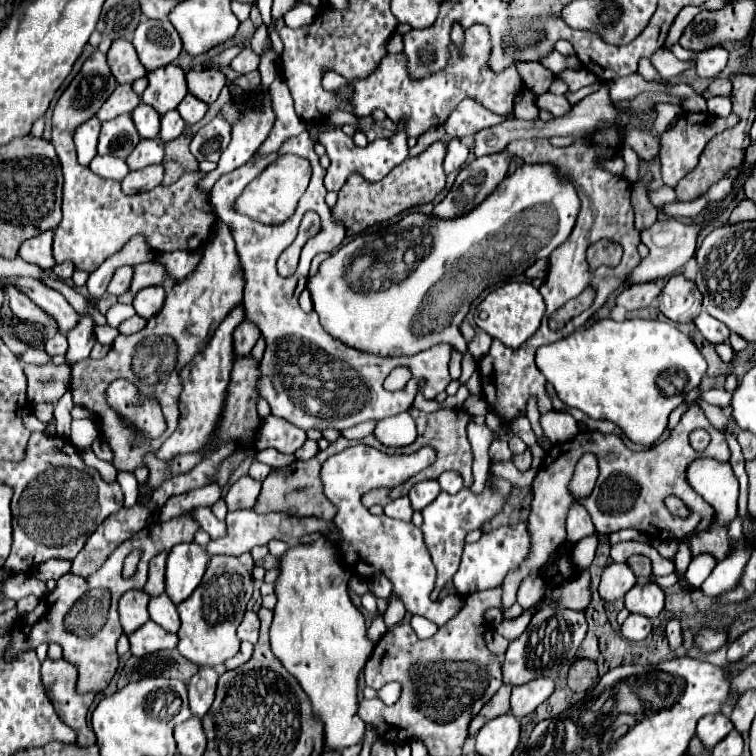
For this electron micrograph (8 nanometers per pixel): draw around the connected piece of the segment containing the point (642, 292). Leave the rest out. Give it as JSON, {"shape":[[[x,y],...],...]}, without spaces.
{"shape":[[[645,282],[645,284],[633,284],[625,288],[617,296],[617,304],[627,308],[627,310],[637,310],[637,308],[647,308],[657,296],[661,288],[655,282]]]}

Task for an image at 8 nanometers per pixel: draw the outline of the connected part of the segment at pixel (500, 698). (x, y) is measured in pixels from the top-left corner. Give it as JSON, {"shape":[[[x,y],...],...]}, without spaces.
{"shape":[[[503,684],[499,690],[497,690],[497,694],[481,708],[481,712],[477,714],[477,718],[473,718],[473,722],[471,722],[471,738],[491,720],[491,718],[497,718],[497,716],[501,716],[501,714],[505,714],[505,712],[509,712],[509,696],[511,696],[511,686],[509,684]]]}

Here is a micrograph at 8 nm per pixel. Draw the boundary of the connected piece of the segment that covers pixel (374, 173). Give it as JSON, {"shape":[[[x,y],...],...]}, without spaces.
{"shape":[[[403,124],[397,126],[397,134],[393,134],[391,138],[381,138],[381,140],[375,140],[375,142],[369,142],[365,148],[359,148],[355,146],[353,138],[343,134],[341,128],[325,128],[317,134],[317,140],[325,146],[327,150],[327,156],[331,158],[331,166],[327,170],[327,176],[325,176],[325,186],[327,190],[341,190],[341,186],[345,184],[347,176],[351,172],[361,172],[361,176],[369,182],[379,182],[383,180],[395,166],[399,166],[405,158],[407,158],[407,134],[405,134],[405,128]]]}

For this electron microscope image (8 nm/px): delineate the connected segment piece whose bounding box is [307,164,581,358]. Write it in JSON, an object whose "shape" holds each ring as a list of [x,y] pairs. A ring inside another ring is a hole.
{"shape":[[[523,164],[505,176],[481,206],[461,218],[443,220],[411,212],[394,227],[359,234],[351,240],[353,244],[341,246],[307,282],[315,312],[327,334],[375,356],[413,356],[437,344],[451,344],[467,354],[469,348],[459,326],[469,312],[469,298],[473,304],[487,286],[521,276],[535,260],[549,258],[571,234],[579,208],[575,186],[553,164]],[[415,227],[427,228],[433,236],[433,240],[425,236],[425,248],[433,244],[431,252],[419,254],[413,246],[415,240],[407,238],[407,230]],[[361,236],[365,236],[365,244]],[[427,294],[431,298],[429,312],[423,316],[423,330],[415,332],[411,326]]]}

